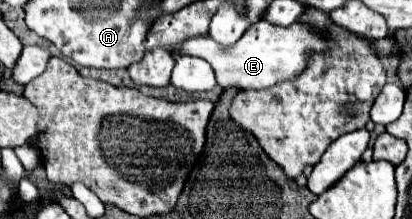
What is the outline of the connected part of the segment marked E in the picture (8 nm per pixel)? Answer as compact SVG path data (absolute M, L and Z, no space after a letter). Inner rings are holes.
M260 20L252 24L240 42L230 48L216 46L212 38L192 38L180 54L198 56L210 62L210 66L216 72L216 80L222 88L240 88L240 90L264 90L278 82L294 80L298 78L306 66L312 62L314 54L324 54L330 50L334 40L324 36L322 30L306 24L306 22L294 22L292 26L274 26L266 20Z

